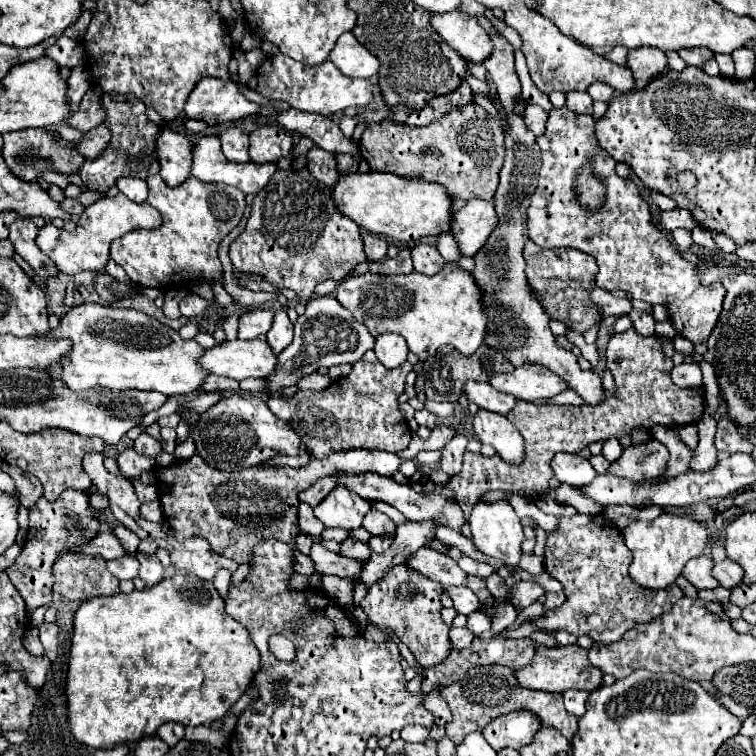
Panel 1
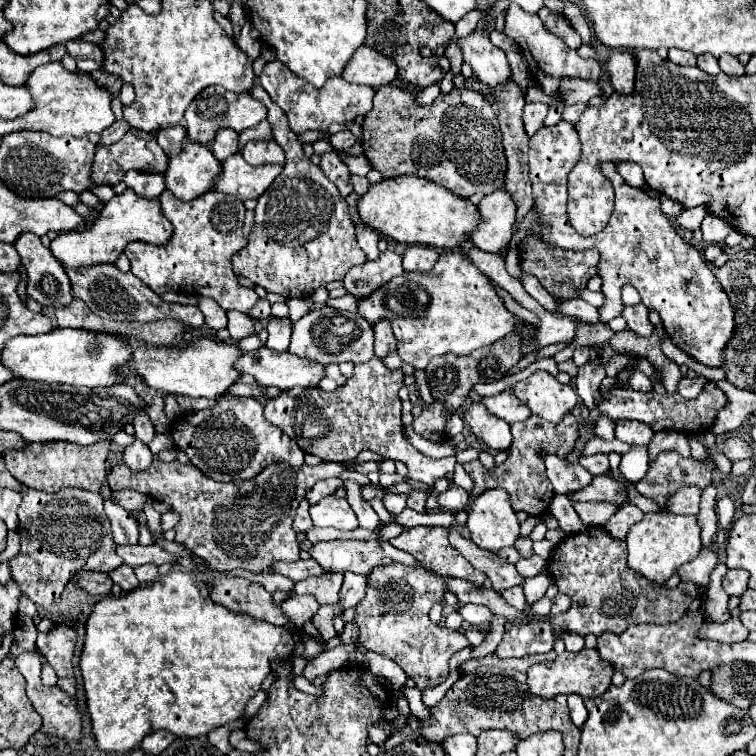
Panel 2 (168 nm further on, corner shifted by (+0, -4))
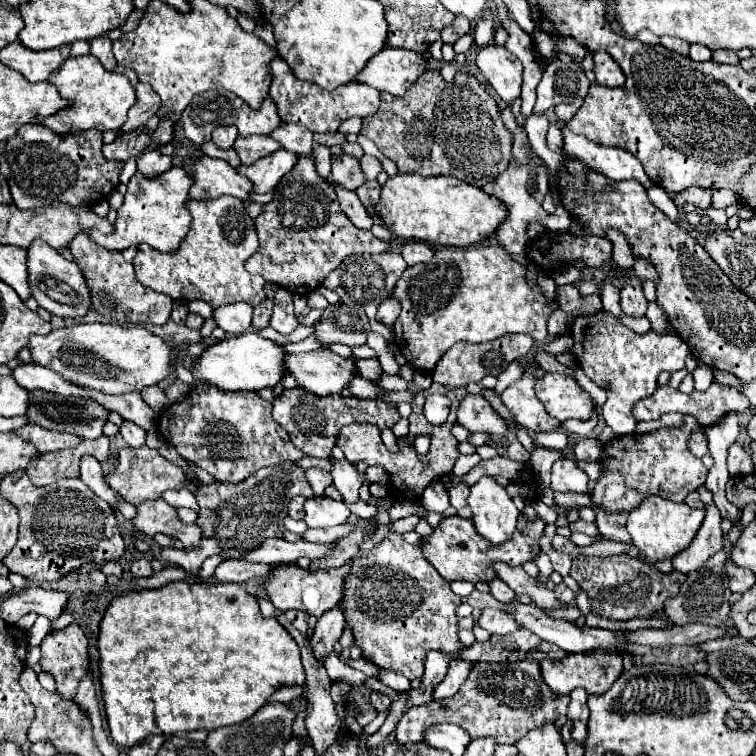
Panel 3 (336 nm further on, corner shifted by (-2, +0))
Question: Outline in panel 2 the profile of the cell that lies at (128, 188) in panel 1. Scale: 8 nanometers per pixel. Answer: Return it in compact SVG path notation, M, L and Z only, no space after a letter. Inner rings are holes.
M126 172L126 188L134 190L142 198L156 198L166 188L162 176L144 176L144 172Z

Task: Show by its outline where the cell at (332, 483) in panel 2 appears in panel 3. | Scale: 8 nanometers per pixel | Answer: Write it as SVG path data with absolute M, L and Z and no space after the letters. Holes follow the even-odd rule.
M308 468L306 470L306 480L312 486L316 496L322 496L324 488L332 484L332 476L326 470L322 470L322 468Z

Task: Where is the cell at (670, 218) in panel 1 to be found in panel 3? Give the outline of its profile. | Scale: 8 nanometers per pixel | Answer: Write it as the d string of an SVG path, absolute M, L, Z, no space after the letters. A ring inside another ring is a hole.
M716 190L712 194L712 204L714 204L714 208L728 208L728 206L740 204L740 198L732 190Z

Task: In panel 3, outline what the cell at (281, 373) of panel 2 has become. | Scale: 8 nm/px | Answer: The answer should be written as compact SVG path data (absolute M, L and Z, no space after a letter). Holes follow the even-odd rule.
M330 350L288 354L286 370L298 380L300 388L318 396L340 394L358 376L358 366L352 358L342 358Z

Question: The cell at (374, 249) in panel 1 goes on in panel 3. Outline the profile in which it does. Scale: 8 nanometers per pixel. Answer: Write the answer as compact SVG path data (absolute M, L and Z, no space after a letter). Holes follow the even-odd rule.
M332 182L332 186L334 186L334 190L336 190L338 202L340 202L342 210L346 212L346 216L348 216L358 228L362 228L362 230L370 230L374 222L372 222L372 218L368 216L368 212L362 208L362 204L360 204L356 192L346 190L346 188L342 188L342 186L336 184L336 182Z

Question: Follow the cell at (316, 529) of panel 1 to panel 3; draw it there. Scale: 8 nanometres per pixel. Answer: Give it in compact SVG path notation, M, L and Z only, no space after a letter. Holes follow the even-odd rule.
M296 496L288 502L288 516L294 520L302 520L302 506L304 506L306 498L304 496Z

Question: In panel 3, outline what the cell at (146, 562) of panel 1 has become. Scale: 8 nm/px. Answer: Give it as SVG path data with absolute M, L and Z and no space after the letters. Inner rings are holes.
M136 560L136 562L132 562L132 566L130 566L130 572L132 572L132 576L152 576L154 572L152 572L152 566L150 566L150 562L148 560Z

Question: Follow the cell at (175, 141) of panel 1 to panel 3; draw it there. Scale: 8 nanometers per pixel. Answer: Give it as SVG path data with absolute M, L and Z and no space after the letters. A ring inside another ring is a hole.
M202 156L200 160L188 160L184 168L190 176L194 174L190 196L196 200L210 200L224 194L240 198L242 202L250 200L252 182L224 160Z

